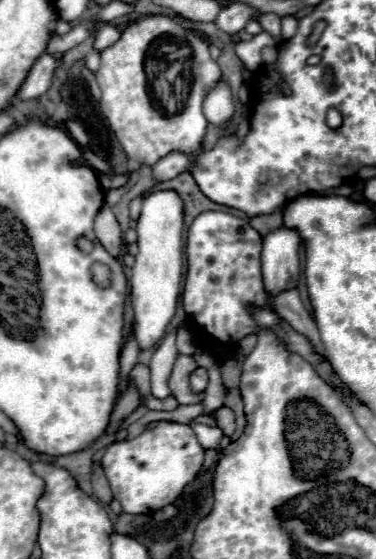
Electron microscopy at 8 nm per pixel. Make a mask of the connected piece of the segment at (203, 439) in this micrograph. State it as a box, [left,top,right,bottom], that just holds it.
[190,421,224,449]

